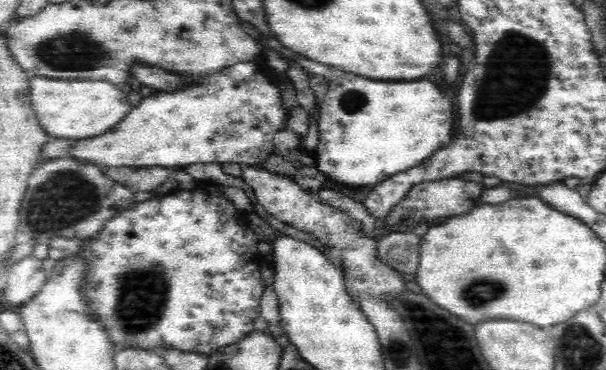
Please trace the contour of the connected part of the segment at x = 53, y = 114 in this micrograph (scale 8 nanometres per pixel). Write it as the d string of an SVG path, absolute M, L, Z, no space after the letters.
M31 74L29 85L30 101L38 122L55 138L88 138L104 134L133 108L122 88L108 81L63 81Z

